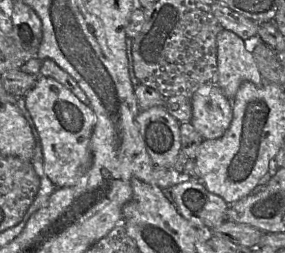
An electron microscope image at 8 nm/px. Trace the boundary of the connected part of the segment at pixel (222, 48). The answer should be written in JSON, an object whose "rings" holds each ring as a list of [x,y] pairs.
{"rings":[[[222,29],[217,35],[216,44],[218,69],[217,84],[229,100],[233,100],[243,82],[249,81],[255,85],[263,85],[266,83],[258,70],[252,53],[246,49],[244,40],[238,35],[232,31]]]}

